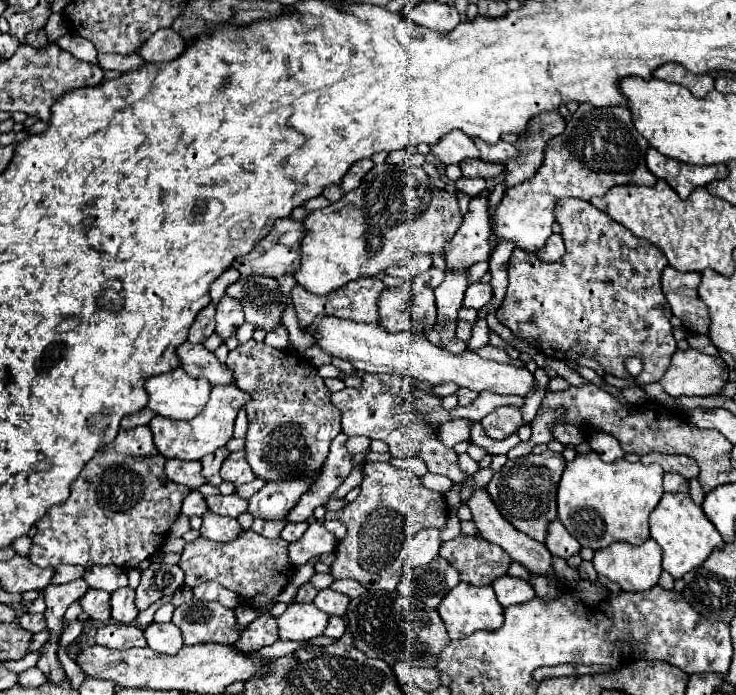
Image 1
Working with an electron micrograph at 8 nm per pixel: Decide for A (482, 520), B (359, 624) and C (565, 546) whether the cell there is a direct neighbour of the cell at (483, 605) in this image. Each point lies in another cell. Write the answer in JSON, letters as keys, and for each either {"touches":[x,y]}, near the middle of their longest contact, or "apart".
{"A":"apart","B":{"touches":[444,623]},"C":"apart"}

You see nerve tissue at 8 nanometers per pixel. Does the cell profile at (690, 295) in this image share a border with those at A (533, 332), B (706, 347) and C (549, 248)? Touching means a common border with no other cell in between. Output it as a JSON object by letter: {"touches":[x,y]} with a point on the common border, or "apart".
{"A":{"touches":[663,292]},"B":{"touches":[698,333]},"C":"apart"}

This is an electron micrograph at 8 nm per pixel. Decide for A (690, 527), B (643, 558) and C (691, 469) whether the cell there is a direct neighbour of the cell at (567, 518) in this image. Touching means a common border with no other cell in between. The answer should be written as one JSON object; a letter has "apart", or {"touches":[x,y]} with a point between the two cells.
{"A":{"touches":[651,512]},"B":{"touches":[623,541]},"C":{"touches":[653,463]}}

